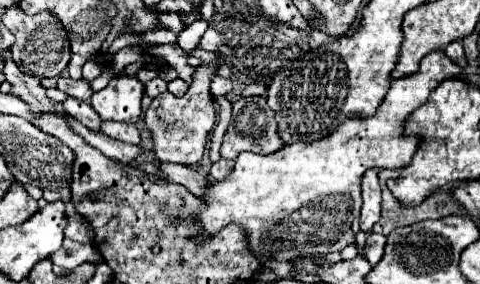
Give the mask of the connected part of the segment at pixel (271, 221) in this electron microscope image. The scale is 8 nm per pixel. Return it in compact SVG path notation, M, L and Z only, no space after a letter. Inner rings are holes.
M442 51L430 53L422 59L420 69L414 75L396 79L380 107L372 117L352 117L338 125L334 133L324 139L312 143L292 143L284 145L280 151L272 155L256 155L256 153L240 153L232 173L224 181L214 181L206 191L206 207L198 215L202 229L210 235L218 233L228 223L236 223L246 229L248 245L256 253L256 257L264 263L264 259L290 261L302 253L328 253L330 245L336 243L344 231L352 227L352 221L358 219L362 207L362 175L366 169L402 169L410 163L414 151L418 149L418 135L404 135L404 121L410 117L414 109L424 105L428 95L446 79L462 77L462 67L452 63Z

